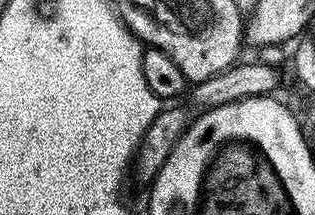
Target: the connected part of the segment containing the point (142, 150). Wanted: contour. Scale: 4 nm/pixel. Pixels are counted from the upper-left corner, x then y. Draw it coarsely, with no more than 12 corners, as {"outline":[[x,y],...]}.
{"outline":[[235,63],[197,81],[186,104],[163,107],[142,136],[136,172],[154,183],[197,113],[243,96],[268,96],[274,66]]}

